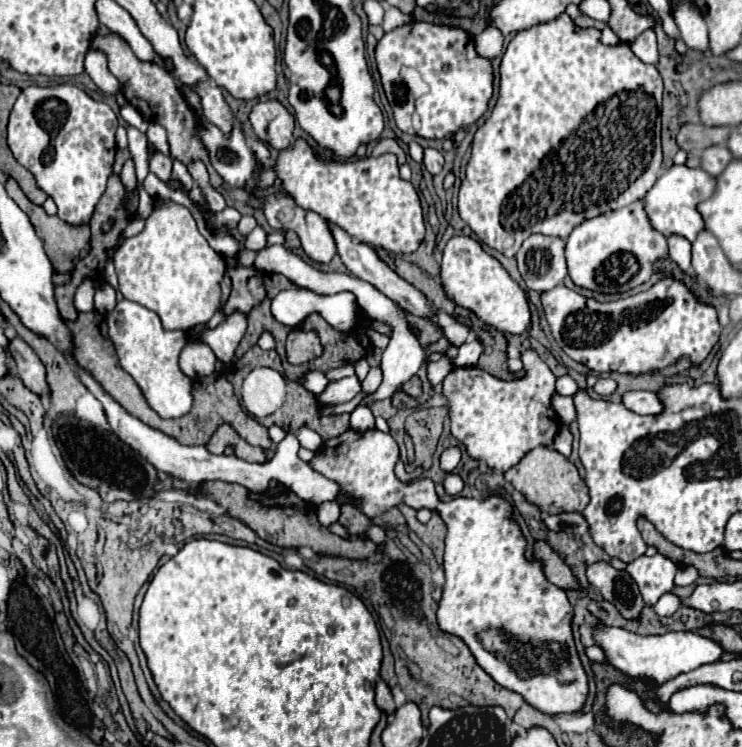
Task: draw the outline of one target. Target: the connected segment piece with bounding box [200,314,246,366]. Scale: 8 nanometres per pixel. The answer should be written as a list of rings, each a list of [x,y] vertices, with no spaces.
[[[232,314],[218,328],[204,330],[200,340],[206,342],[214,350],[216,358],[224,366],[228,366],[232,362],[232,358],[234,358],[234,350],[240,344],[244,332],[246,332],[246,316]]]

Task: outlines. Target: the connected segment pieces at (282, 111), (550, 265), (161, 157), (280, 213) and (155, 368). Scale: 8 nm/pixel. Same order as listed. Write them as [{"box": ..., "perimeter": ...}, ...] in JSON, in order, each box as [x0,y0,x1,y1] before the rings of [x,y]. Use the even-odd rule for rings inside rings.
[{"box":[250,100,294,150],"perimeter":[[[276,100],[258,102],[250,114],[250,124],[258,138],[276,150],[288,148],[294,140],[294,116]]]},{"box":[516,236,568,292],"perimeter":[[[528,236],[522,242],[516,260],[526,286],[536,292],[548,292],[568,276],[564,240],[558,236]]]},{"box":[150,152,172,182],"perimeter":[[[156,152],[152,156],[152,160],[150,160],[150,172],[154,172],[160,180],[168,182],[170,172],[172,172],[172,160],[170,160],[170,156],[166,156],[162,152]]]},{"box":[262,188,334,262],"perimeter":[[[272,188],[272,198],[262,206],[262,212],[272,228],[292,230],[298,234],[304,252],[314,262],[330,262],[334,256],[334,240],[332,232],[328,232],[328,224],[316,212],[308,212],[300,208],[292,196],[280,196],[276,188]]]},{"box":[106,300,192,418],"perimeter":[[[120,300],[106,320],[120,366],[136,380],[148,404],[162,418],[180,418],[188,414],[192,408],[192,380],[178,368],[178,354],[186,346],[188,334],[180,330],[164,330],[156,312],[150,312],[148,308],[130,300]]]}]

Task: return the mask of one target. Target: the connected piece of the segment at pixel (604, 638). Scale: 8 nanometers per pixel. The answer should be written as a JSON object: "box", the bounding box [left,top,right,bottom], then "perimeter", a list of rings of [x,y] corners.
{"box":[596,626,724,686],"perimeter":[[[598,626],[596,640],[606,650],[608,662],[614,668],[634,678],[652,680],[658,686],[676,678],[680,672],[690,672],[704,664],[714,664],[724,654],[724,648],[718,642],[714,642],[712,638],[700,636],[696,632],[666,632],[660,636],[640,636],[622,628]]]}

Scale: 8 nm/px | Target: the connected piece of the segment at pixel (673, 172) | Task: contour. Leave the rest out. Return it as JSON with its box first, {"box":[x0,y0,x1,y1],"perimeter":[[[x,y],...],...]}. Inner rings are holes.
{"box":[644,166,716,242],"perimeter":[[[672,166],[672,168],[664,170],[662,176],[652,186],[652,190],[644,196],[652,226],[658,232],[662,232],[664,236],[674,232],[692,242],[696,238],[696,234],[704,228],[704,218],[700,216],[700,212],[696,212],[696,208],[700,202],[708,200],[708,196],[712,196],[712,192],[716,192],[716,178],[708,176],[708,172],[704,172],[702,168]]]}

